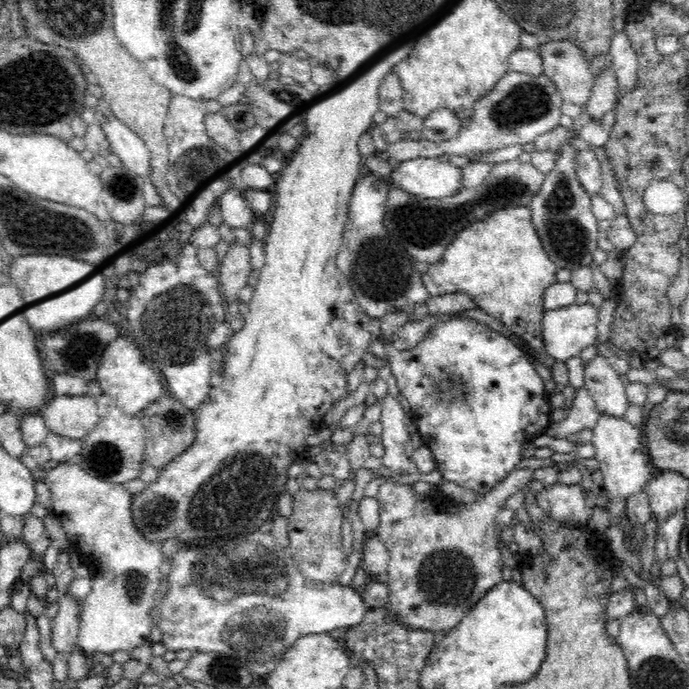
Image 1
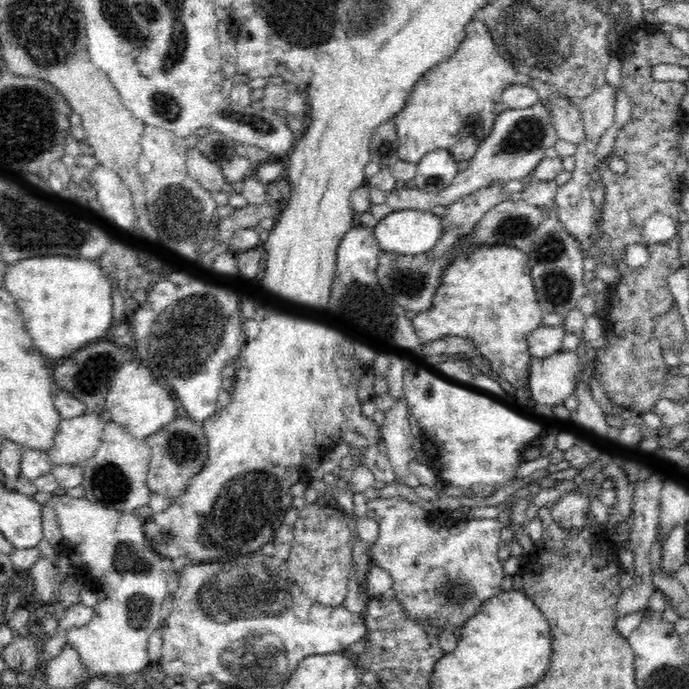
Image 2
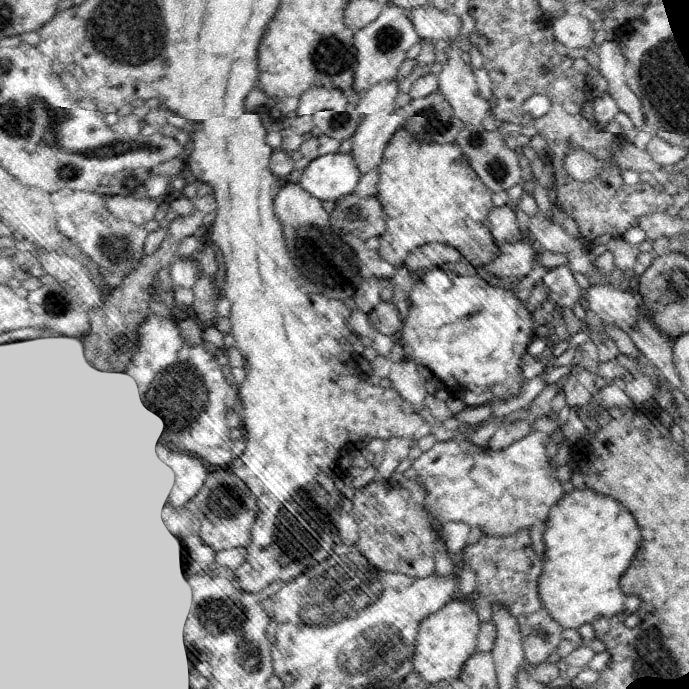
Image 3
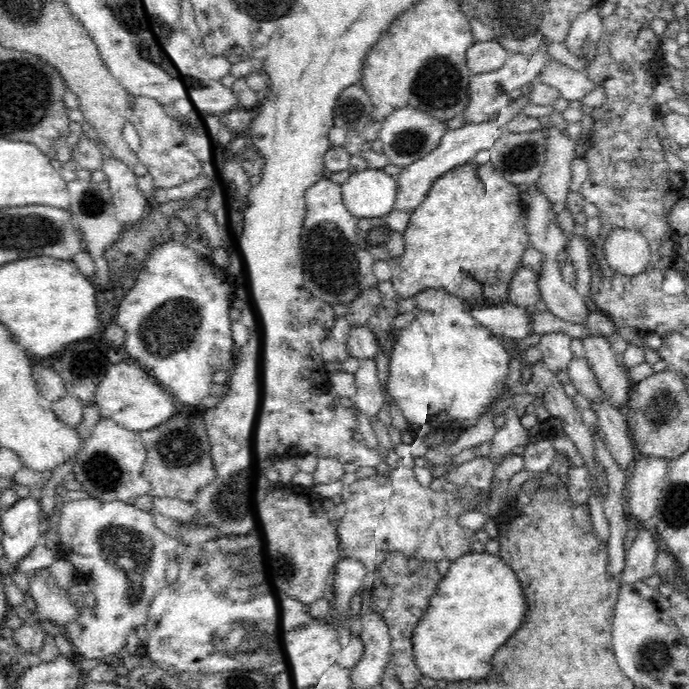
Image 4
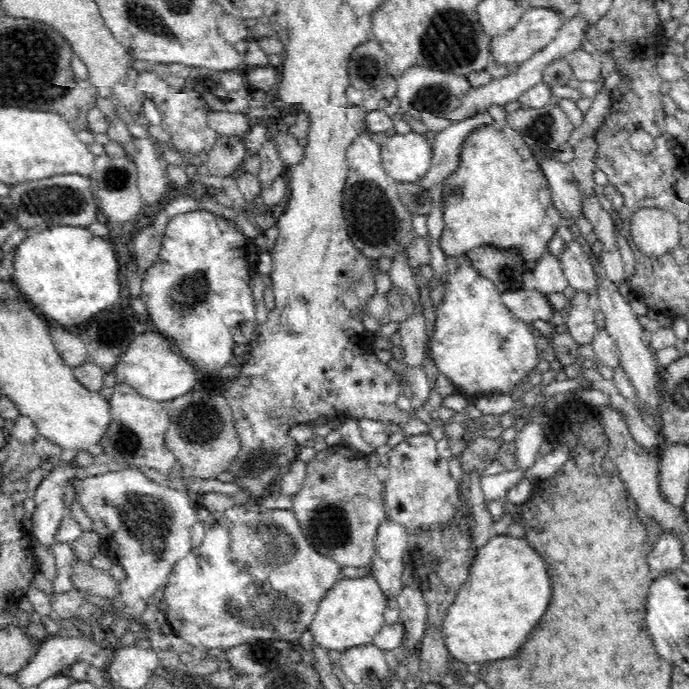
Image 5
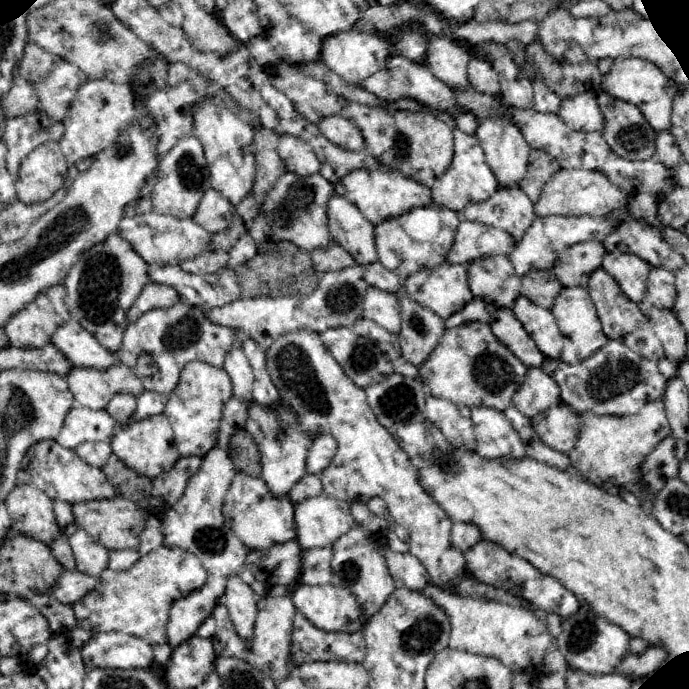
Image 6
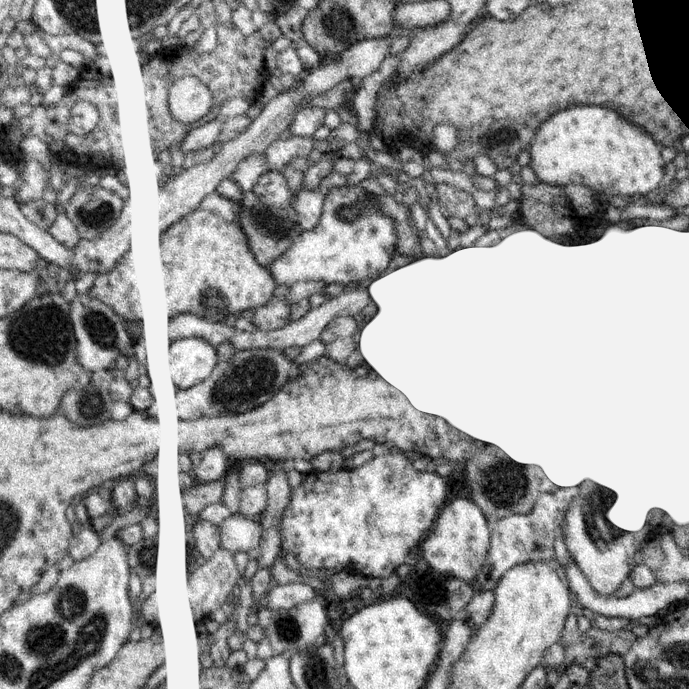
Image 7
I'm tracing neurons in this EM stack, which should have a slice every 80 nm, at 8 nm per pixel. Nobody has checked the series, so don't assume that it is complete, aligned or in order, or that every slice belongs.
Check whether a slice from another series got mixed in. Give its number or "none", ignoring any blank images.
6

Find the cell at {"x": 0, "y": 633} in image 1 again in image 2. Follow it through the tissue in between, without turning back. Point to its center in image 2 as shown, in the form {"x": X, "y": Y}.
{"x": 23, "y": 654}

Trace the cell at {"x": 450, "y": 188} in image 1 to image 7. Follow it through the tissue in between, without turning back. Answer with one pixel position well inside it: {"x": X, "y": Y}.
{"x": 189, "y": 361}

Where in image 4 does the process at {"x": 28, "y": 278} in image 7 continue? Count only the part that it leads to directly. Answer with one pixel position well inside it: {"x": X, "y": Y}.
{"x": 484, "y": 57}

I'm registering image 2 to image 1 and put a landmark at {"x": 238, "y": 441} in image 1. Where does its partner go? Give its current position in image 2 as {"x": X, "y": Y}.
{"x": 246, "y": 462}

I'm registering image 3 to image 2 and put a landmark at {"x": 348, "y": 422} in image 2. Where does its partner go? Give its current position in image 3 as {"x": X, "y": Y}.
{"x": 362, "y": 406}

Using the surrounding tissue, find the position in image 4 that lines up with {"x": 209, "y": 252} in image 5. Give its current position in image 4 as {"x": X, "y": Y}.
{"x": 191, "y": 280}

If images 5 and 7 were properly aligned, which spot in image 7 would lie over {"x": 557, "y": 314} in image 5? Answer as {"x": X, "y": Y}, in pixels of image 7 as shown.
{"x": 303, "y": 168}

